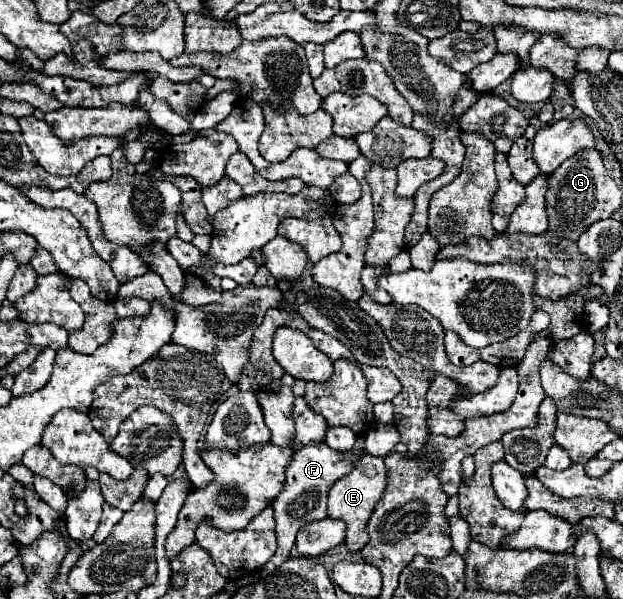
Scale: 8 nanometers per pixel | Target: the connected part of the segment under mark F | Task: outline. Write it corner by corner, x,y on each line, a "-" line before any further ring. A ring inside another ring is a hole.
362,437
356,439
356,445
352,447
350,457
348,457
348,453
334,451
324,441
308,443
306,447
294,451
294,455
286,467
286,483
284,483
282,495
278,495
278,499
274,499
274,503
272,503
274,519
276,519
278,549
272,555
270,563
266,563
266,567
258,567
258,571
254,571
252,575
262,575
262,577
270,575
270,571
274,571
274,567
282,565
290,557
290,551
292,551
292,545
296,541
296,533
300,531
300,527
304,527
306,523
318,521
318,519
326,519
326,497
328,497
330,485
334,481
338,481
340,477
344,477
362,453
364,453

